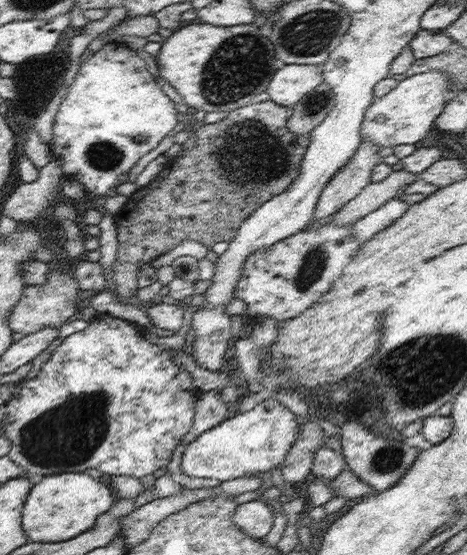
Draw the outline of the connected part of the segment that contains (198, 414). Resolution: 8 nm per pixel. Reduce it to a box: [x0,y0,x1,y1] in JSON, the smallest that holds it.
[181,391,228,446]

